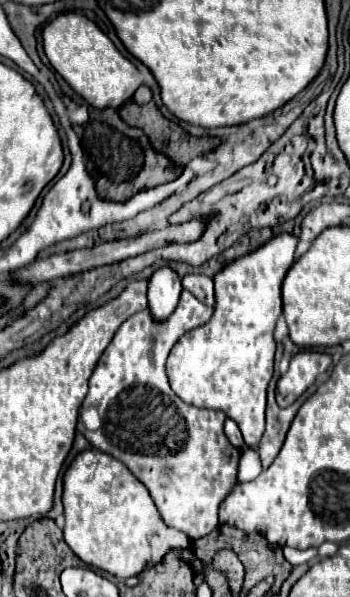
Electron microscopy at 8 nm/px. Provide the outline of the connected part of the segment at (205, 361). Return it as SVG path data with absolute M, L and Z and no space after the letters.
M287 233L277 235L255 253L229 263L221 273L217 273L213 279L217 303L211 321L183 335L175 343L167 359L167 375L171 389L189 405L223 411L229 419L233 419L239 425L247 447L257 445L265 431L265 401L267 401L265 397L267 397L267 385L273 375L273 355L275 355L273 329L277 317L281 315L281 283L285 273L293 265L297 239L296 236Z

